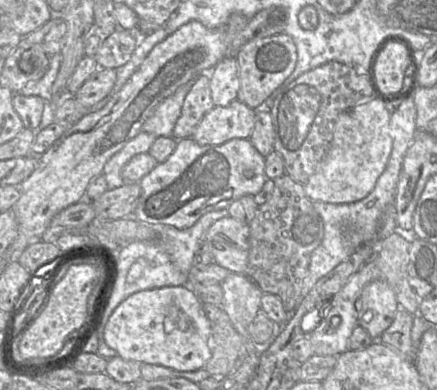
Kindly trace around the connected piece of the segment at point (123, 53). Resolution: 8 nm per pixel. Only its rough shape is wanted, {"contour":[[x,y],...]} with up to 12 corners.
{"contour":[[116,30],[94,56],[98,68],[116,69],[131,58],[140,37]]}

